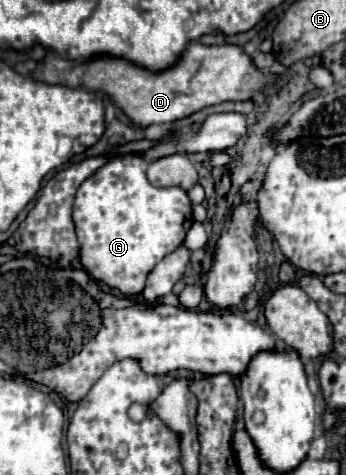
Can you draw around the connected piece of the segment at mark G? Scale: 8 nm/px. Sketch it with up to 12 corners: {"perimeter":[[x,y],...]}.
{"perimeter":[[113,156],[81,186],[81,264],[125,296],[183,244],[183,188]]}

